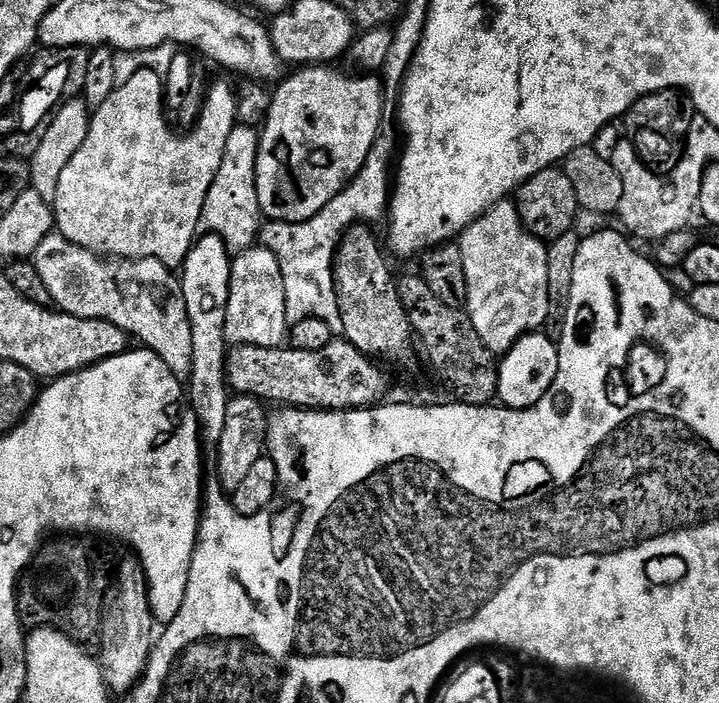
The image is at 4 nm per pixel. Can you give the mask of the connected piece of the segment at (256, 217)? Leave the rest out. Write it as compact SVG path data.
M238 124L231 134L227 136L226 154L223 155L222 164L218 174L206 194L206 202L202 206L199 231L211 234L219 238L226 246L228 255L235 258L242 255L246 249L257 243L262 227L262 213L258 202L258 190L256 189L257 150L259 148L259 133L255 127Z

